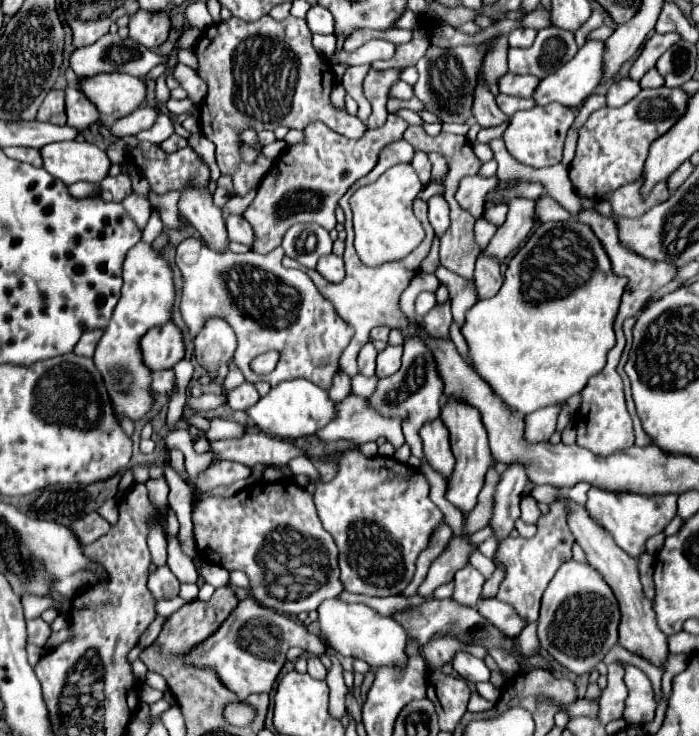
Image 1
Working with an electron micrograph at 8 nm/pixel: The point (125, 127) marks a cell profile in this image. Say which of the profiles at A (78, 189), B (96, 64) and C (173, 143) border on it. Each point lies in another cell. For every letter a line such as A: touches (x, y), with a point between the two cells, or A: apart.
A: apart
B: apart
C: apart

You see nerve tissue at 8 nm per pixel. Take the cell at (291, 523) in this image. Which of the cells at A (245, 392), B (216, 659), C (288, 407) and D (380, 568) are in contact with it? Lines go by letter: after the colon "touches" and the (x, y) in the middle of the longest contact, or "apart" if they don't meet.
A: apart
B: touches (271, 608)
C: apart
D: touches (332, 538)

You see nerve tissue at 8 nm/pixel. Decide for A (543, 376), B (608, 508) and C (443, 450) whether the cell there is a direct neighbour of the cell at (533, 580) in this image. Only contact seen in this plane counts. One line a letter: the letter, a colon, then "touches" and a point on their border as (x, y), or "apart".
A: apart
B: apart
C: apart

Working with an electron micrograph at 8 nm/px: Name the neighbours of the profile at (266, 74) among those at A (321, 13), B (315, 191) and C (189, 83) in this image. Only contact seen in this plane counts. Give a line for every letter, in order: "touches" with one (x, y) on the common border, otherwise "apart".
A: touches (308, 25)
B: touches (335, 131)
C: touches (206, 84)

